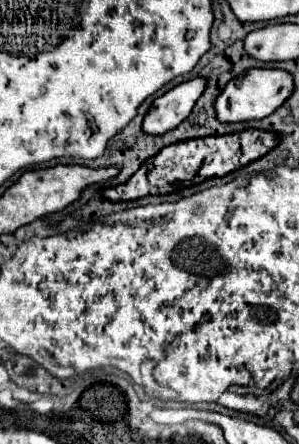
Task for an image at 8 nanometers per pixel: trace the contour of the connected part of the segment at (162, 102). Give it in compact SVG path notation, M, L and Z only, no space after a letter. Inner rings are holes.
M189 79L153 101L153 109L143 119L143 131L165 133L177 127L193 109L195 101L205 91L205 79Z

